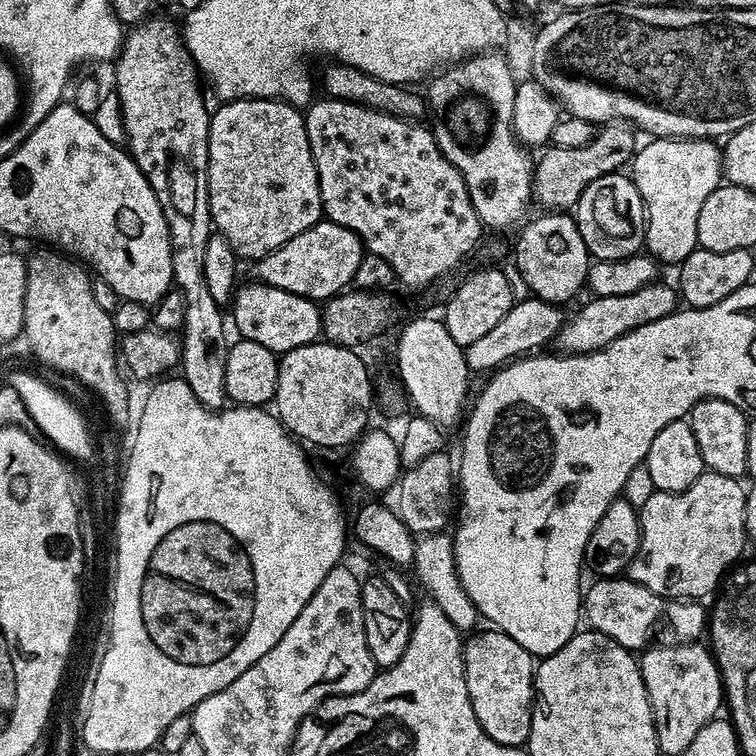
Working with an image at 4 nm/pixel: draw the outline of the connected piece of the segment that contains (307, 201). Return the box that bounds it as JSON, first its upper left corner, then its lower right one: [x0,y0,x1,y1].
[208,96,322,262]

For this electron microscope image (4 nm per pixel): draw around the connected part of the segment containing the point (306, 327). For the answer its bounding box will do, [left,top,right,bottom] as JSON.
[230,282,322,354]

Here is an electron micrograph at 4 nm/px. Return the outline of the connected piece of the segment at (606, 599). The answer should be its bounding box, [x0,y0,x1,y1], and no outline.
[582,575,706,650]

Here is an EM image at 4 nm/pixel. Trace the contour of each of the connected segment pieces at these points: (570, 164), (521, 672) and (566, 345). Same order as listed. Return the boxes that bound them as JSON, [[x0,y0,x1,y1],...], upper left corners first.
[[534,120,638,214],[464,631,534,748],[554,282,678,356]]

